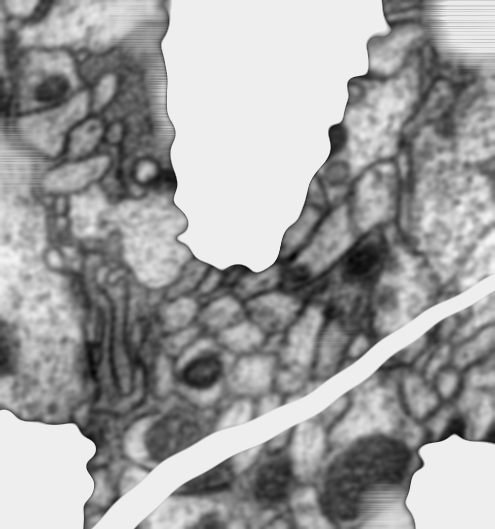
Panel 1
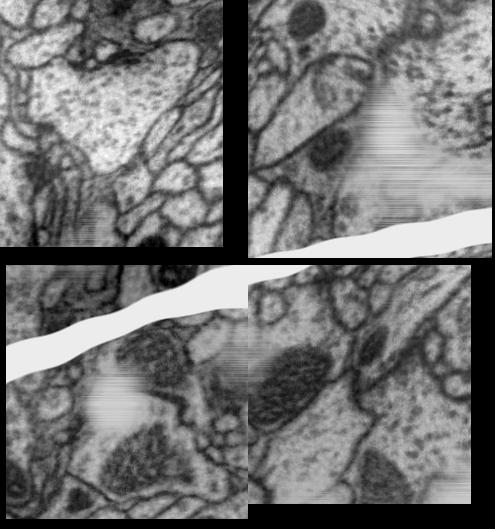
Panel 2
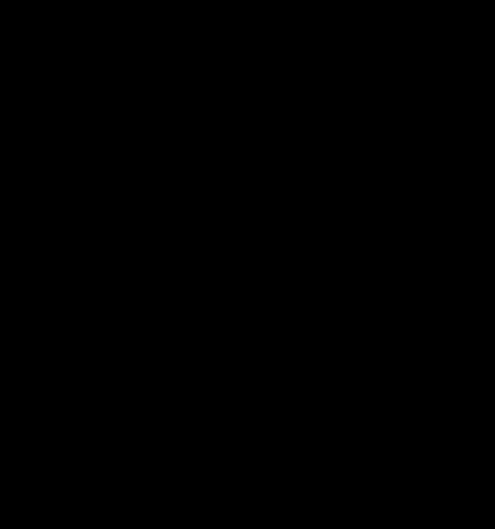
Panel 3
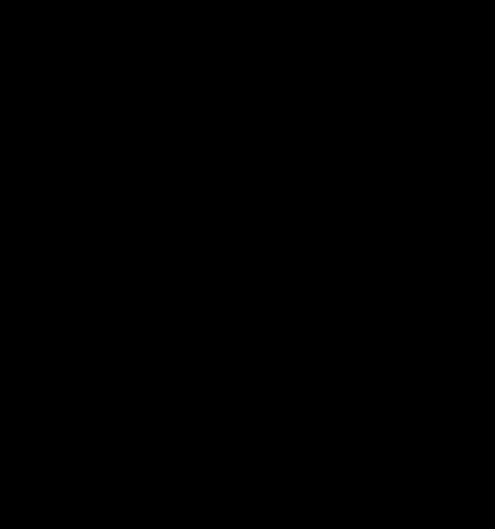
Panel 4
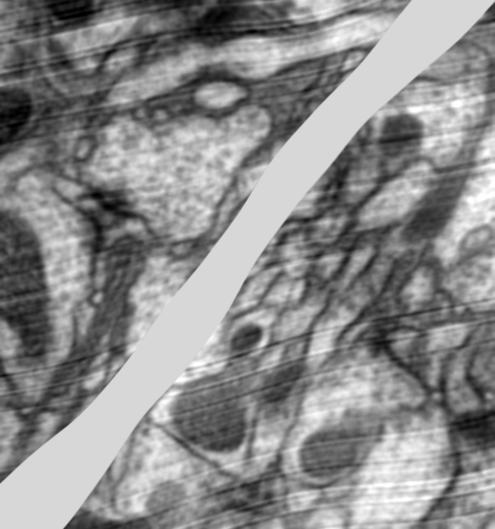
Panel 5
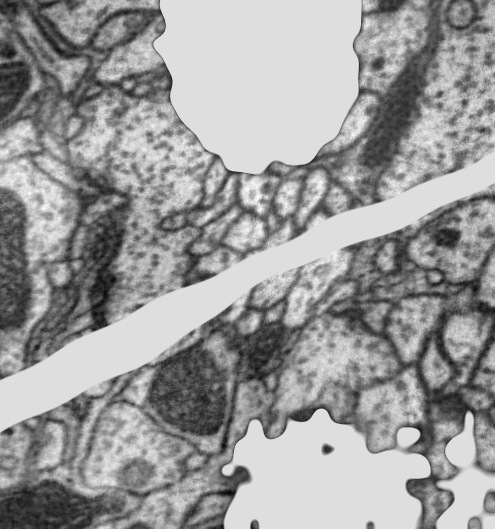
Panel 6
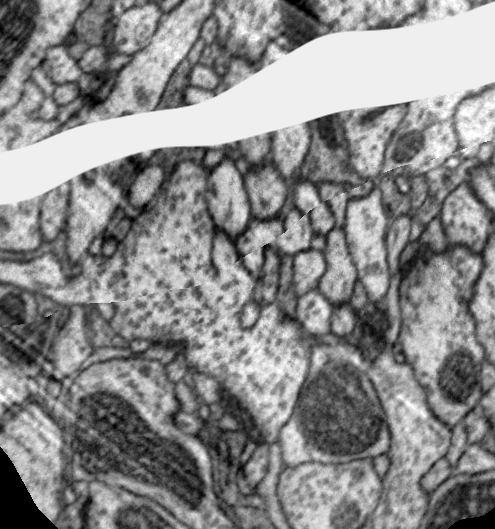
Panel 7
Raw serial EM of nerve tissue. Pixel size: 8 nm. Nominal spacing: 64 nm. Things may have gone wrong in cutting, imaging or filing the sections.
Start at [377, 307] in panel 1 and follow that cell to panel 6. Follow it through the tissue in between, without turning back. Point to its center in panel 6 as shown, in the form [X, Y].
[387, 260]

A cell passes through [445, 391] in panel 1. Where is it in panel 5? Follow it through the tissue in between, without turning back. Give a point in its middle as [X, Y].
[461, 395]

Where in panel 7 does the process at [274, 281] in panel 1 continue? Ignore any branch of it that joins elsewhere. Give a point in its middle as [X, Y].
[266, 187]

